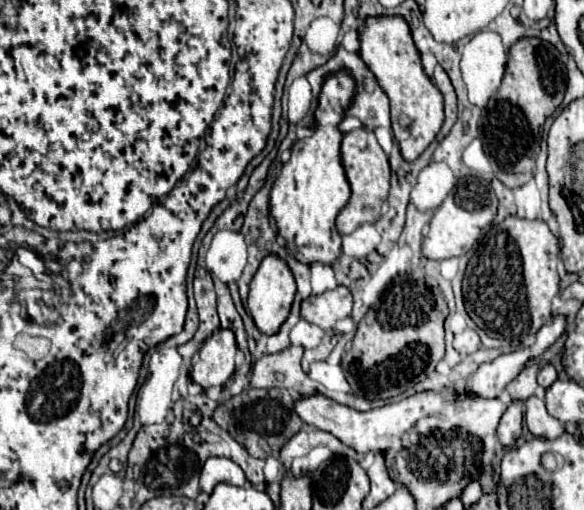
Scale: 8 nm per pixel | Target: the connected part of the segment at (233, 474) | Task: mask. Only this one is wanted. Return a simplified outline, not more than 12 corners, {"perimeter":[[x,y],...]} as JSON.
{"perimeter":[[211,457],[201,471],[201,489],[219,483],[243,487],[243,469],[231,459]]}

